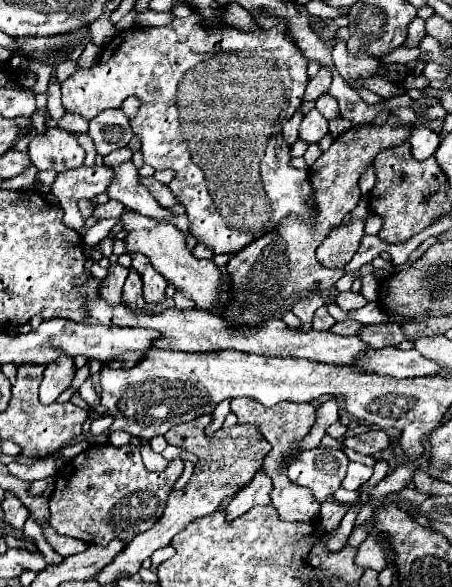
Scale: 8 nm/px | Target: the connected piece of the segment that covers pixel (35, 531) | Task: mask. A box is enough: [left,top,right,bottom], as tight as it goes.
[23,512,63,564]

